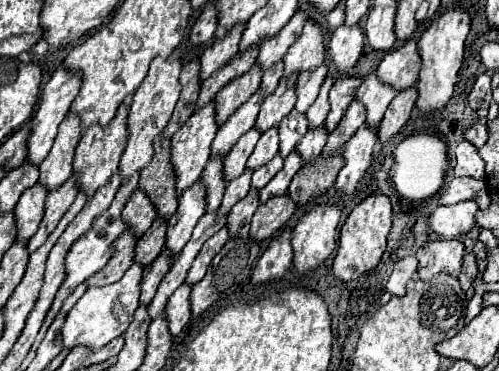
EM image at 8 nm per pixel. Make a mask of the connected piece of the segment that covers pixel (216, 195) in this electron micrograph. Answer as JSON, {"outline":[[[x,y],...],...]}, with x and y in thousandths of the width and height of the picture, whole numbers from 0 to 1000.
{"outline":[[[429,423],[413,439],[413,456],[405,466],[405,488],[413,499],[413,563],[417,569],[433,569],[441,558],[441,542],[445,542],[445,526],[449,526],[449,504],[453,504],[453,488],[445,477],[449,456],[445,456],[445,434],[429,434]]]}

